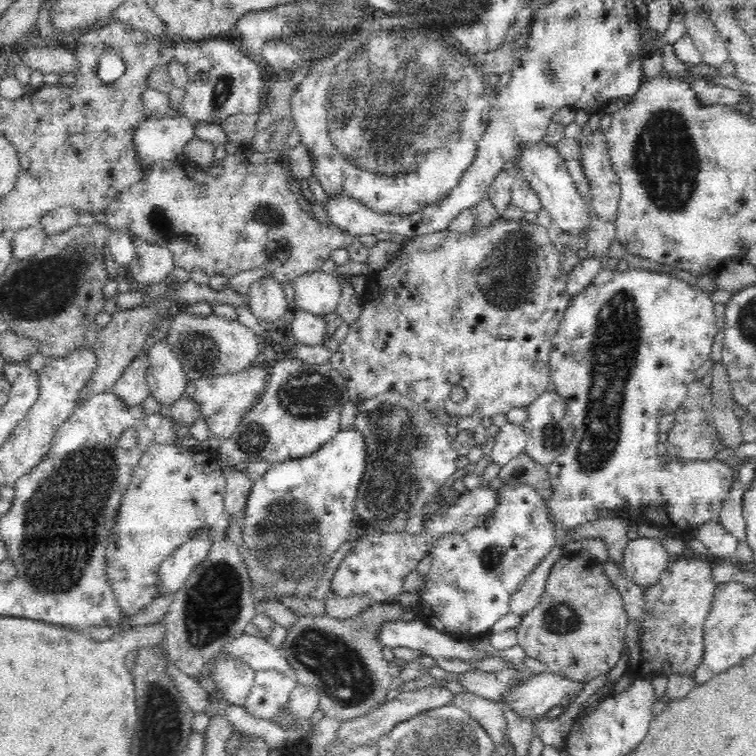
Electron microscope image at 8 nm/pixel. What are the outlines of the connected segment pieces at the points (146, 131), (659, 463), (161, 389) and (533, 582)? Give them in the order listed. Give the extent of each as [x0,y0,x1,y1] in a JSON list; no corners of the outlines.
[[135,115,196,166],[545,268,737,535],[146,336,187,409],[510,543,566,616]]

